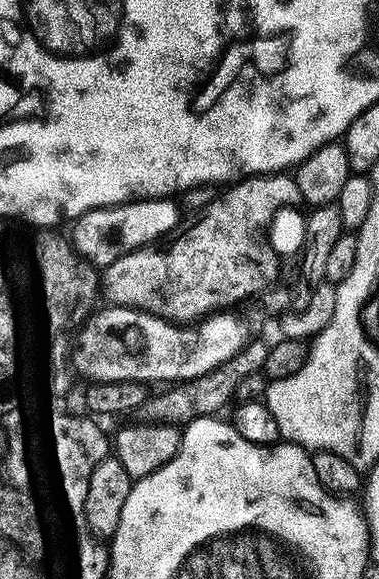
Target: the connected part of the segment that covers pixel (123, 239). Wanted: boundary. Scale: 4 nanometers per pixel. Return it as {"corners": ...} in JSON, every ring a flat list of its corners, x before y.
{"corners":[[146,198,136,202,124,202,122,206,104,206,102,210,87,212,72,223,71,241,82,258,94,267,110,266,119,256,135,252,141,246,151,246,161,241,176,228,179,206,176,201,163,198]]}

